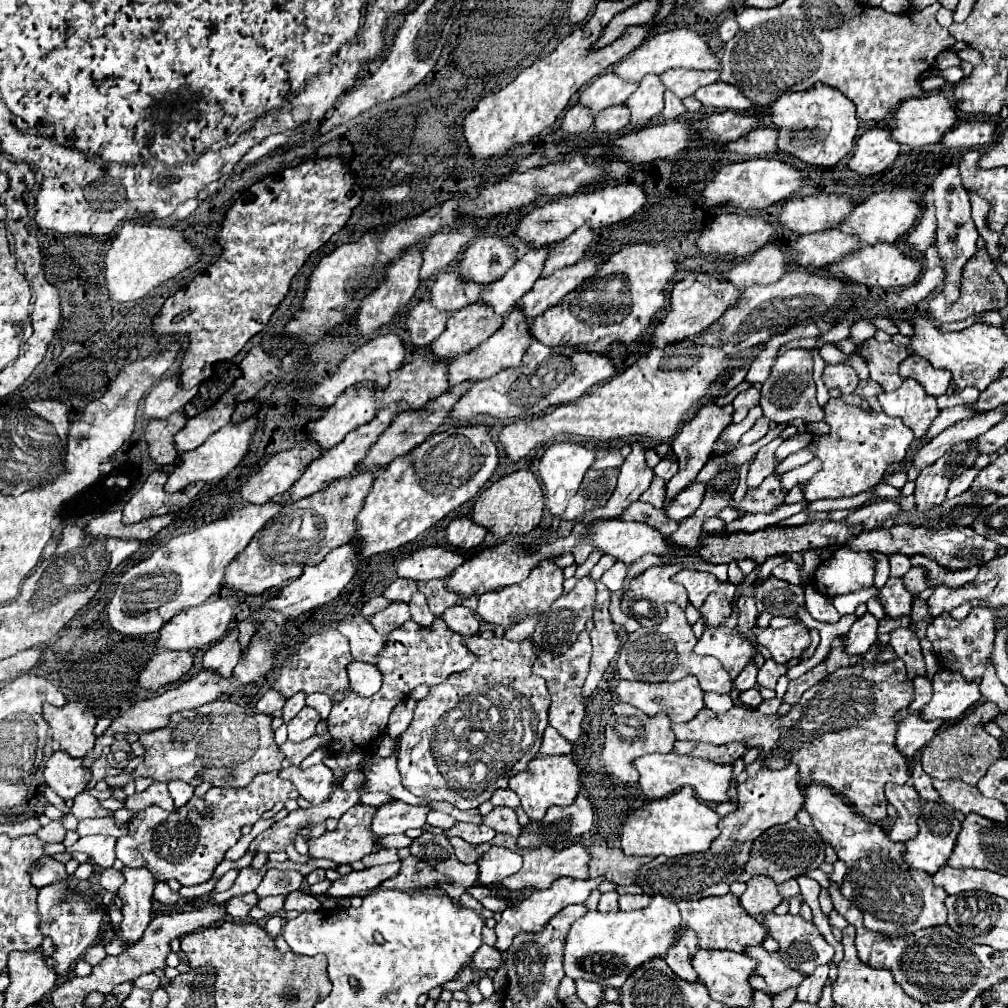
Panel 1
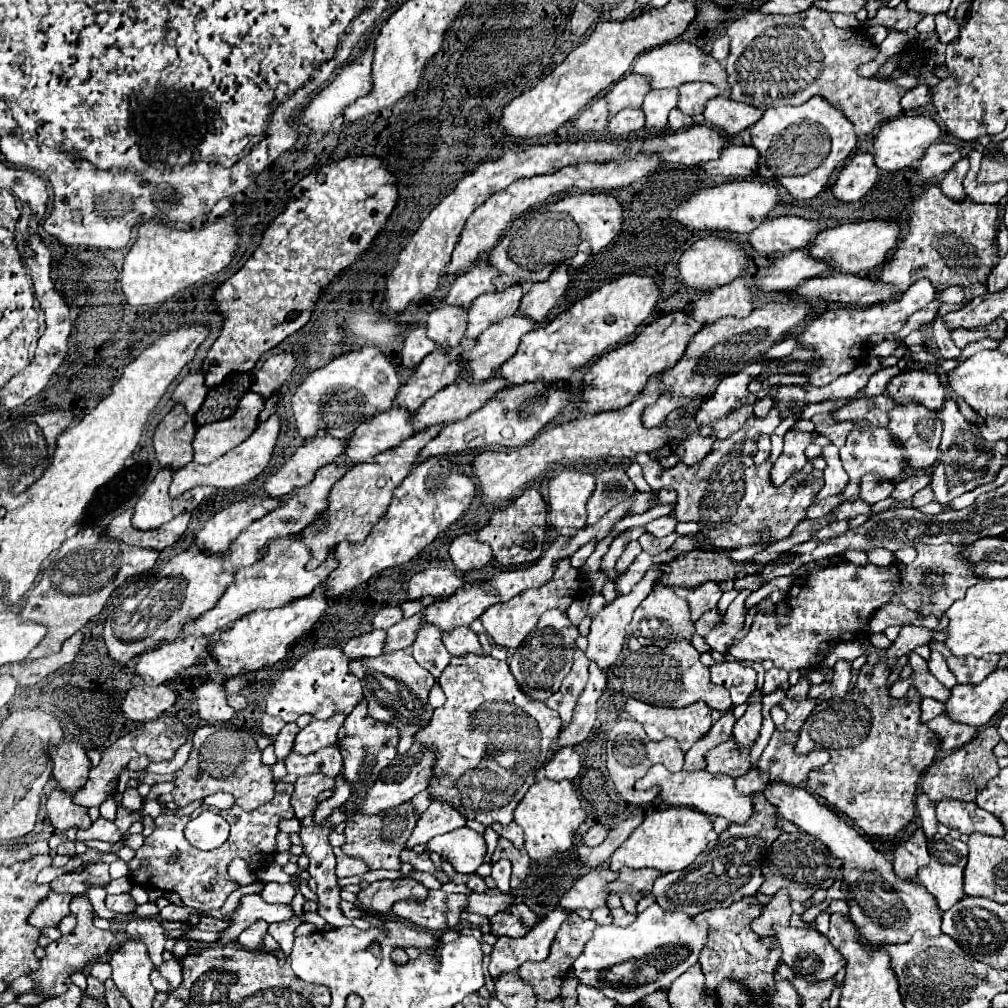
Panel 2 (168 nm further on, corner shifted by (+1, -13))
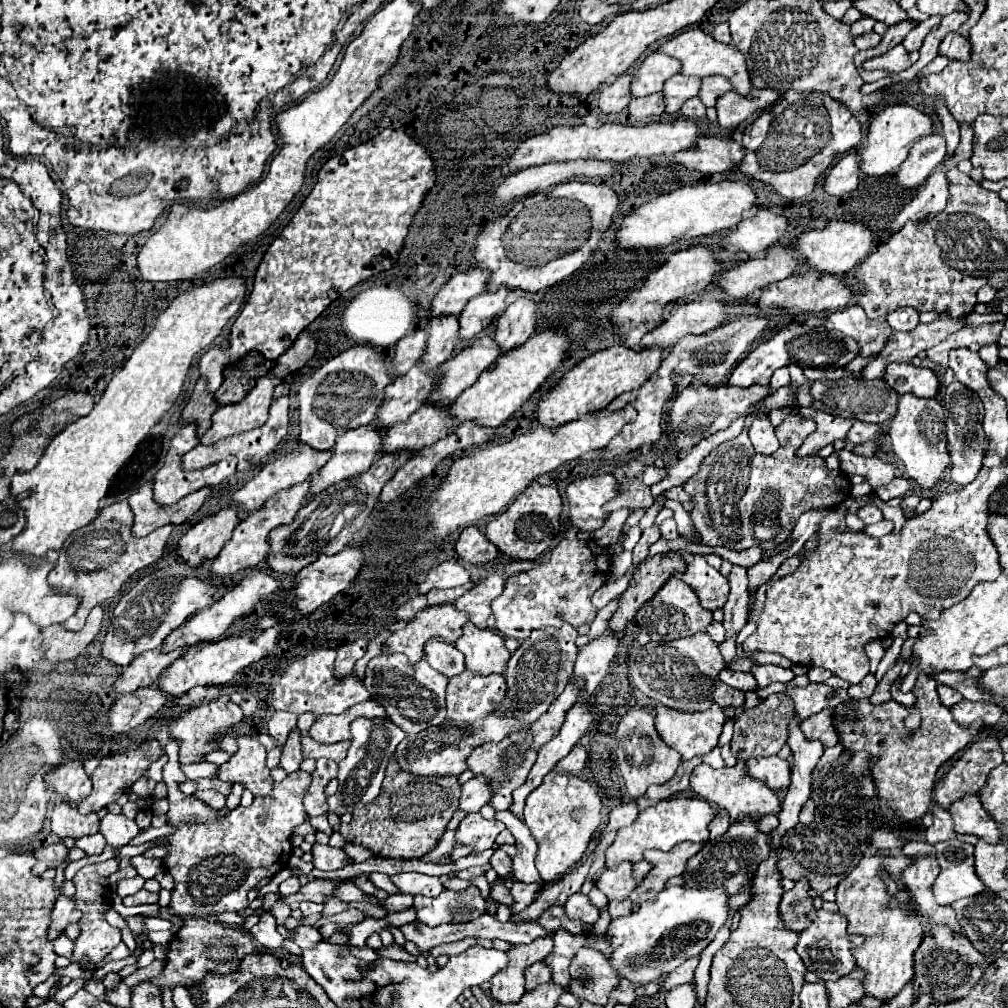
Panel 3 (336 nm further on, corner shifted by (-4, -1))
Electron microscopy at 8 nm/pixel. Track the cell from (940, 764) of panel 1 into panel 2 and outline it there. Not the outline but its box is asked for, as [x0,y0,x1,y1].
[921,726,1001,800]

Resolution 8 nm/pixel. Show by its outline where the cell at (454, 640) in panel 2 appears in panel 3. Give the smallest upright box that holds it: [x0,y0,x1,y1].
[456,622,510,676]

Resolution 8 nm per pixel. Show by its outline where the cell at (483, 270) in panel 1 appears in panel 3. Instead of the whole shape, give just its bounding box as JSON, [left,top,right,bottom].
[430,270,488,318]

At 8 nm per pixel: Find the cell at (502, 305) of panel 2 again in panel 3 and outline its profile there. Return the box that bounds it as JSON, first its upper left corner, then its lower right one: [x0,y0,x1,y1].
[458,290,510,340]

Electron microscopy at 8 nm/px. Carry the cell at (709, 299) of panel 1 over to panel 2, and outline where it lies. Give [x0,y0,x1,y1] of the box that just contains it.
[581,310,703,412]

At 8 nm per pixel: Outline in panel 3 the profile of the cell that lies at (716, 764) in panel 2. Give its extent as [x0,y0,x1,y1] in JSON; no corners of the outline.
[732,694,792,760]

